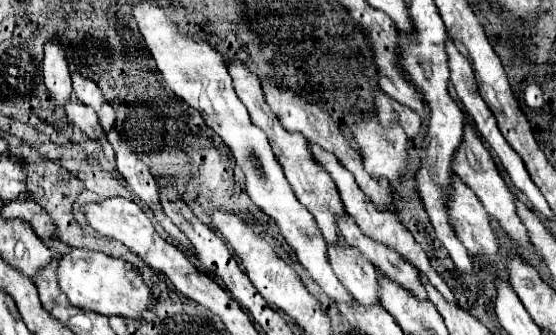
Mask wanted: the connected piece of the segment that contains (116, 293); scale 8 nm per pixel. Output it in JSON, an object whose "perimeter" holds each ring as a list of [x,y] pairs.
{"perimeter":[[[69,248],[69,252],[57,258],[57,280],[59,288],[65,292],[73,306],[83,310],[99,312],[105,316],[127,316],[137,318],[141,310],[151,308],[153,296],[145,286],[139,270],[119,258],[111,258],[103,252],[93,252],[85,248]]]}

